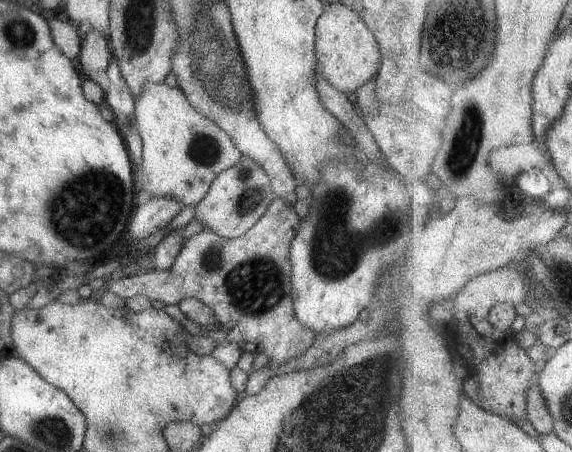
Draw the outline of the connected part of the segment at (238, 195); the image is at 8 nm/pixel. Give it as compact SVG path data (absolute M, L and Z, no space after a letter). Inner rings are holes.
M240 155L238 162L212 180L204 197L195 205L194 219L203 225L203 229L213 231L221 238L235 238L260 219L275 195L266 172L251 157Z

